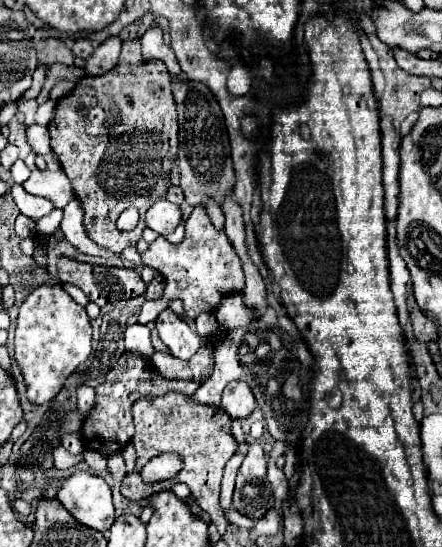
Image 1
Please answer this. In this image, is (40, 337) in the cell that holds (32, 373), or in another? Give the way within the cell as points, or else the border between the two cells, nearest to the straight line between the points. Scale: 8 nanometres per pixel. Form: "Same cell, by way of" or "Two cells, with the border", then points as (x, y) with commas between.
Same cell, by way of (40, 360), (38, 348)

